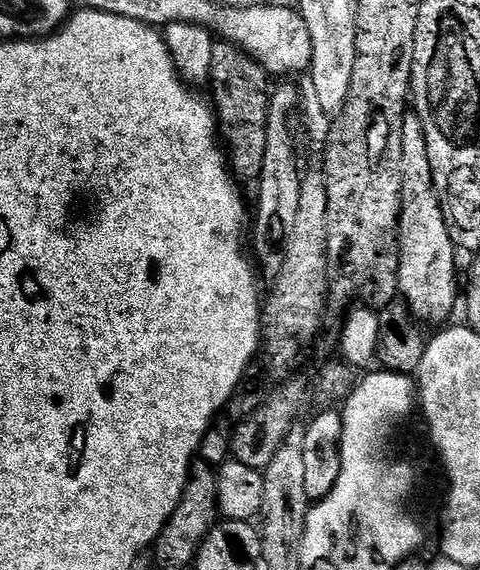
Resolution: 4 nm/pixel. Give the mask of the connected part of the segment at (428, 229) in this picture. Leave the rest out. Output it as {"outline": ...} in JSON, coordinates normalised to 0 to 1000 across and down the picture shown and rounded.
{"outline":[[[846,198],[840,211],[840,351],[835,353],[835,391],[831,393],[831,516],[850,533],[863,556],[917,574],[933,567],[944,542],[952,537],[952,446],[935,412],[938,384],[929,363],[908,337],[900,316],[896,282],[890,274],[890,240],[883,237],[881,218],[869,198]]]}

